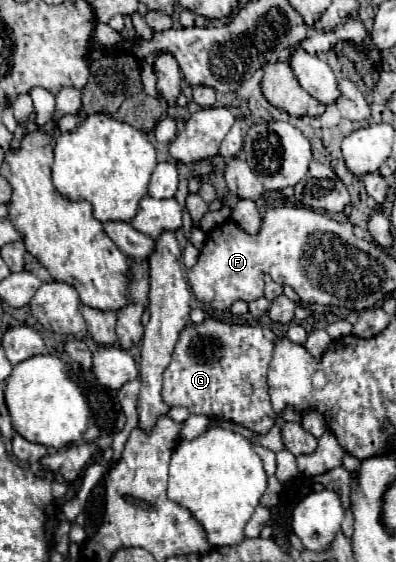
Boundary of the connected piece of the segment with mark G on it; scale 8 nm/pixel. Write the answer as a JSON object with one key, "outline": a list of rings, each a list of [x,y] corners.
{"outline":[[[211,318],[199,326],[187,324],[177,340],[171,370],[163,372],[165,404],[185,406],[191,414],[203,414],[213,420],[231,420],[261,434],[269,432],[277,420],[267,386],[273,346],[275,334],[263,326],[225,324]]]}

